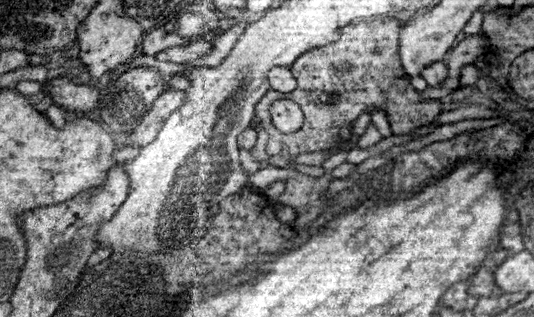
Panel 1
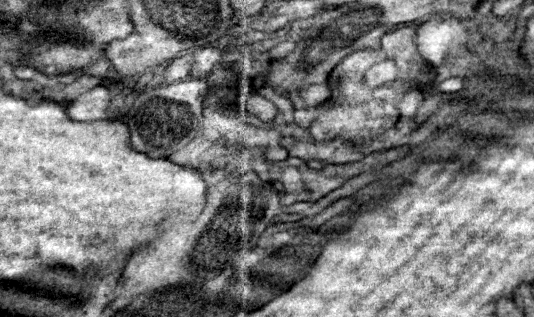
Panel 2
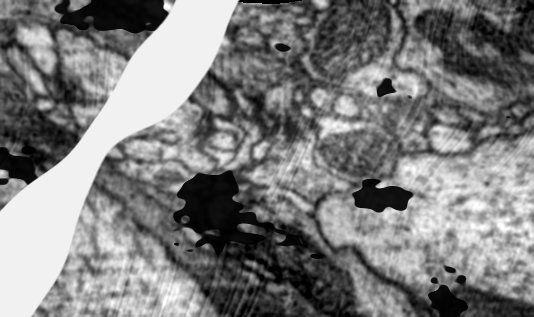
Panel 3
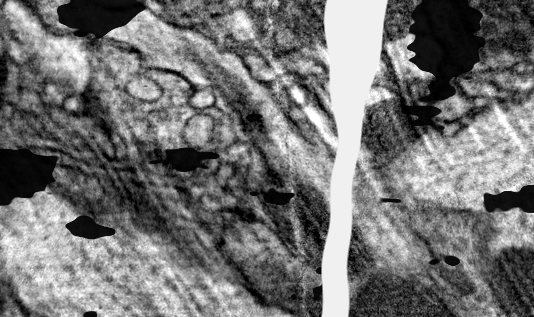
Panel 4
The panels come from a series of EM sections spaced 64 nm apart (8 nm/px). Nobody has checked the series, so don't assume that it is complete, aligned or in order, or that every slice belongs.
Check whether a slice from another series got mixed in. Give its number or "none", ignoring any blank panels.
none

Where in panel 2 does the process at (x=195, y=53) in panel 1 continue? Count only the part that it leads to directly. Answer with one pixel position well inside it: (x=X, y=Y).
(x=204, y=61)

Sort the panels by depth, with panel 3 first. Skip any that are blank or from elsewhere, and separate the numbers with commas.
3, 2, 4, 1

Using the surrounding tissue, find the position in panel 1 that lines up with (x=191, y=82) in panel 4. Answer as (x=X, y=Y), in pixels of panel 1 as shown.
(x=292, y=61)

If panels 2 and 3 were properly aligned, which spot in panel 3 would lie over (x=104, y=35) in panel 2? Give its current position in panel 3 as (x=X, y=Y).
(x=422, y=67)

